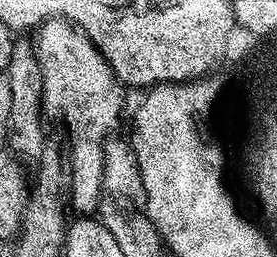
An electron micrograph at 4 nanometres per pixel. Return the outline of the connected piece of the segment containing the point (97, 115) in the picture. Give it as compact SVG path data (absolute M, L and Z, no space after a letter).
M47 20L36 35L37 64L43 77L41 105L46 116L62 119L69 130L67 162L71 172L71 207L89 217L101 206L105 145L116 132L113 130L125 107L127 91L115 77L111 65L97 52L97 46L65 20Z

